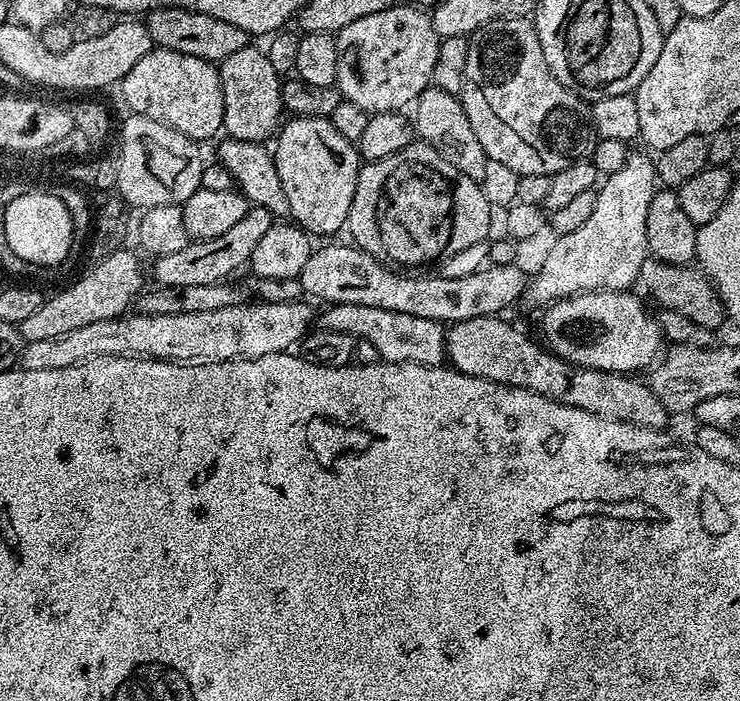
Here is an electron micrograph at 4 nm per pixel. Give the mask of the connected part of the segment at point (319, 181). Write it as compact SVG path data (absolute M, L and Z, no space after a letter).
M298 116L289 121L275 137L274 157L291 219L313 237L335 237L332 235L348 223L350 202L354 202L354 190L362 167L360 153L353 141L342 138L342 134L334 130L331 119Z

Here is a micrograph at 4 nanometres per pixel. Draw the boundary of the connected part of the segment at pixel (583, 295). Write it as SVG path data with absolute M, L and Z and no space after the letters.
M632 290L578 292L547 305L540 320L543 347L577 368L625 374L640 374L643 368L651 369L662 352L660 321L644 309L643 302L634 293Z

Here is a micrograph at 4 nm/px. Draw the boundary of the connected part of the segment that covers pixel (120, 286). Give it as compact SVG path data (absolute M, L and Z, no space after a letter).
M129 250L110 254L105 260L95 261L85 276L80 276L69 288L49 295L35 314L29 314L18 325L25 342L38 338L51 338L57 334L70 334L78 326L87 326L89 322L102 322L115 316L123 316L128 308L137 303L138 297L145 291L144 268L140 260Z

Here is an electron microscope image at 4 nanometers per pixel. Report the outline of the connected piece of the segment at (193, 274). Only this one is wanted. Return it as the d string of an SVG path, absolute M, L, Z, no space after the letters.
M249 207L246 218L236 223L226 234L219 238L209 240L193 240L182 250L175 254L155 257L156 280L161 288L181 288L182 286L210 286L229 279L231 272L236 272L240 267L247 265L254 254L254 246L266 235L266 230L274 222L270 210L258 207Z

